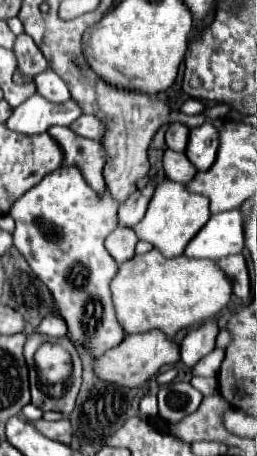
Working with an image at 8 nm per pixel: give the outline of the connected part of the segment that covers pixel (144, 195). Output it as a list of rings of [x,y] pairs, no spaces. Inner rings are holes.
[[[158,178],[158,180],[150,182],[148,186],[136,190],[136,192],[130,196],[130,200],[126,200],[124,204],[120,204],[120,210],[118,210],[118,224],[120,224],[120,226],[132,228],[132,226],[136,226],[136,224],[144,218],[146,208],[148,208],[148,202],[150,202],[150,198],[152,198],[152,192],[154,192],[154,188],[156,188],[156,184],[158,184],[160,180],[162,180],[162,178]]]

